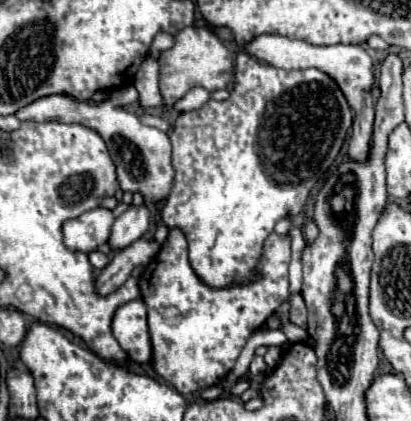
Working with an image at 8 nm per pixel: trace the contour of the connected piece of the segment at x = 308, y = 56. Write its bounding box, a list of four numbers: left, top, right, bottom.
[245,35,375,163]

